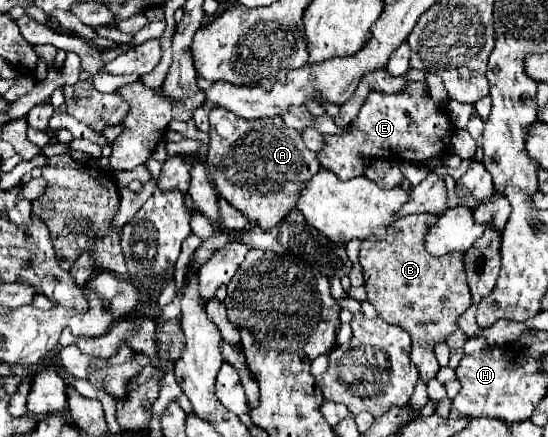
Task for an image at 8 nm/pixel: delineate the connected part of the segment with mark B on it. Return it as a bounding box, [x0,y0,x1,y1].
[360,215,470,383]

